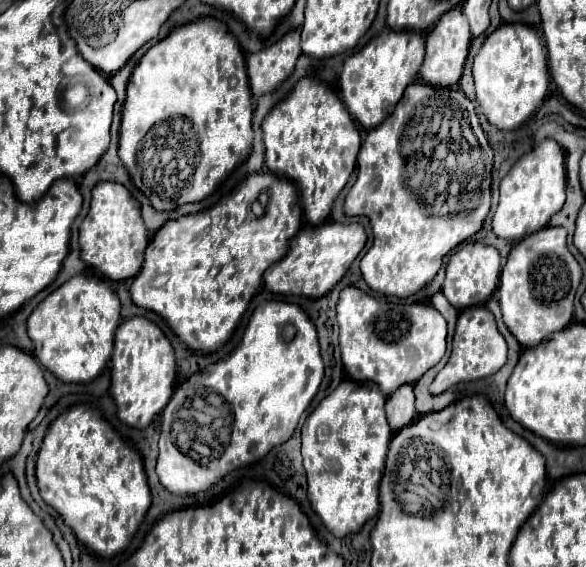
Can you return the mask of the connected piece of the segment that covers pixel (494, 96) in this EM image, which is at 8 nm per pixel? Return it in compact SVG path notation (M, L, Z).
M504 23L486 37L472 69L480 111L498 129L518 129L544 101L548 91L546 53L538 33L522 23Z

